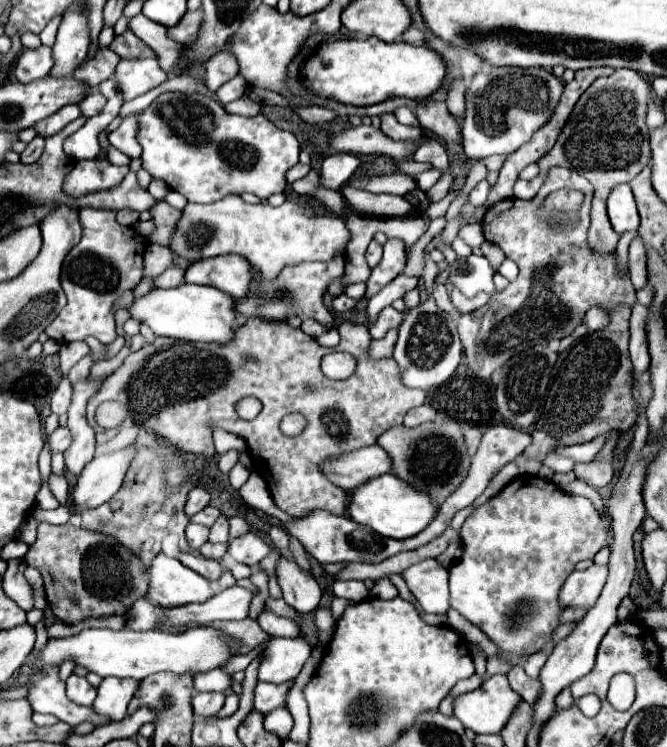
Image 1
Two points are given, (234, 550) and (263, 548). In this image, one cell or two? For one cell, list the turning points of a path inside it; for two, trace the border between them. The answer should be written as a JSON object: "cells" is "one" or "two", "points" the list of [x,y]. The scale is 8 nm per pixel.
{"cells":"one","points":[[249,546]]}

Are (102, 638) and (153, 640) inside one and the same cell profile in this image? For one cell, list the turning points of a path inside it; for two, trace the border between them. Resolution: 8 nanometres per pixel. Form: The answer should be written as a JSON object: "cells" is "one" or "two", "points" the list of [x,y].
{"cells":"one","points":[[127,650]]}

